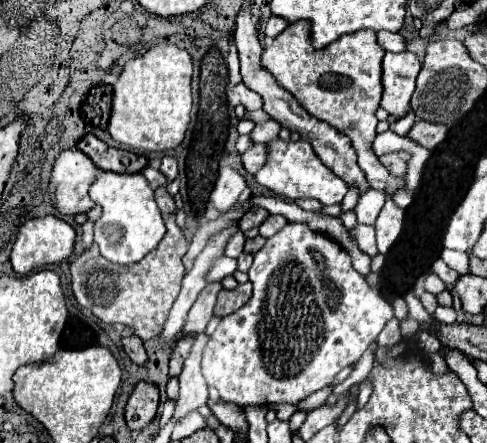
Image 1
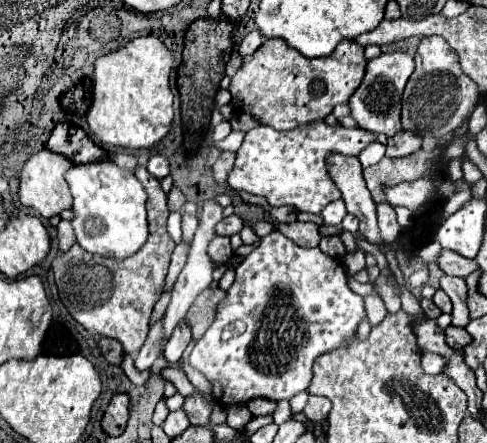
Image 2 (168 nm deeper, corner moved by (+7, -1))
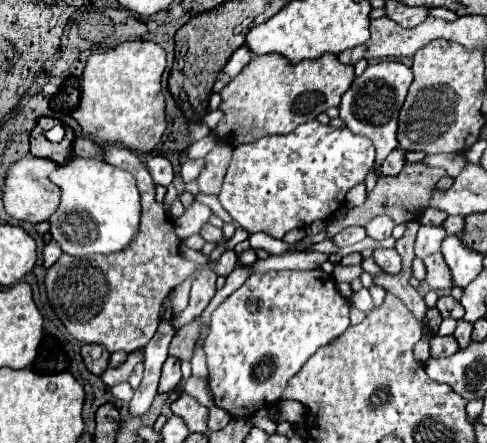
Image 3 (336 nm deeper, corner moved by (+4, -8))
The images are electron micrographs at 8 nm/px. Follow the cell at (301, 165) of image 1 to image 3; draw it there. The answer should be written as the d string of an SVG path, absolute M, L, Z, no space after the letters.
M318 120L304 122L290 134L264 136L252 144L236 146L218 198L232 220L250 234L266 232L274 238L282 238L286 232L306 228L314 220L330 220L332 214L344 206L346 192L366 178L374 158L376 150L368 138L352 134L348 128L324 126Z

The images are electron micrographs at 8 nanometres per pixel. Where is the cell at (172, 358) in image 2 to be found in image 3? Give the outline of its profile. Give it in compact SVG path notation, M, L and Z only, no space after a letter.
M168 356L168 360L164 362L164 368L162 368L160 392L170 392L172 388L176 388L180 378L182 378L182 374L180 374L180 360L176 356Z

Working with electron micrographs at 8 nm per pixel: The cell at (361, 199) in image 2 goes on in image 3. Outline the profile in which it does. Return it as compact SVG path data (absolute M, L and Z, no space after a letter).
M374 248L374 254L372 254L374 262L388 274L398 274L400 268L402 268L402 260L400 260L400 254L394 250L394 248Z

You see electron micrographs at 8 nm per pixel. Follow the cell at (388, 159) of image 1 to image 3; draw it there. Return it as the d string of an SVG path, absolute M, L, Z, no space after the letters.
M424 162L404 164L404 168L402 168L402 172L398 176L380 176L374 190L368 192L368 198L366 198L366 202L362 206L350 208L344 220L336 220L334 224L328 226L328 238L332 238L336 232L340 232L346 226L366 226L378 214L390 216L396 224L420 218L420 214L424 212L424 204L428 204L428 200L430 200L432 188L436 186L436 182L442 176L446 176L446 172L442 168L432 168L432 166L426 166Z

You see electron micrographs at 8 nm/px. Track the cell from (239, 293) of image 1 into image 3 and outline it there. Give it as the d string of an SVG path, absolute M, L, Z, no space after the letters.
M194 318L190 324L182 326L176 330L176 336L172 338L170 344L170 354L180 358L180 360L192 360L194 350L196 350L196 342L200 336L200 318Z

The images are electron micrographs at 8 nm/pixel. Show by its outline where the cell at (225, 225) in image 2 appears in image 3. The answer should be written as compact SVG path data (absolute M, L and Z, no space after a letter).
M206 224L206 226L200 230L200 234L202 234L202 238L204 238L206 242L214 242L214 244L218 244L218 242L224 238L222 228L216 228L216 226L212 226L212 224Z

